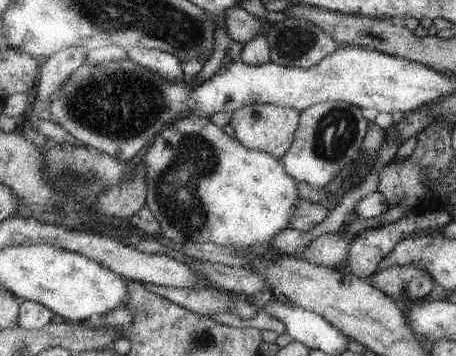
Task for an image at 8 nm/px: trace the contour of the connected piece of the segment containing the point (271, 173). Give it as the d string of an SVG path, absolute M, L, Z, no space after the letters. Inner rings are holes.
M190 114L174 121L141 154L146 185L149 186L146 205L161 225L162 239L168 243L210 242L246 249L270 244L270 239L288 226L294 203L299 198L298 183L281 160L273 154L247 148L203 115Z

